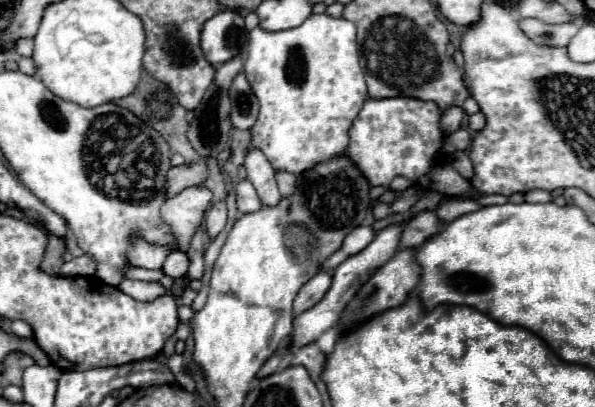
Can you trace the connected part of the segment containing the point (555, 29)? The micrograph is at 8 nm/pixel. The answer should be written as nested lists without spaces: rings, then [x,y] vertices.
[[[534,18],[520,20],[520,30],[538,46],[554,46],[554,48],[566,48],[572,36],[578,32],[576,22],[564,22],[564,24],[546,24]]]

